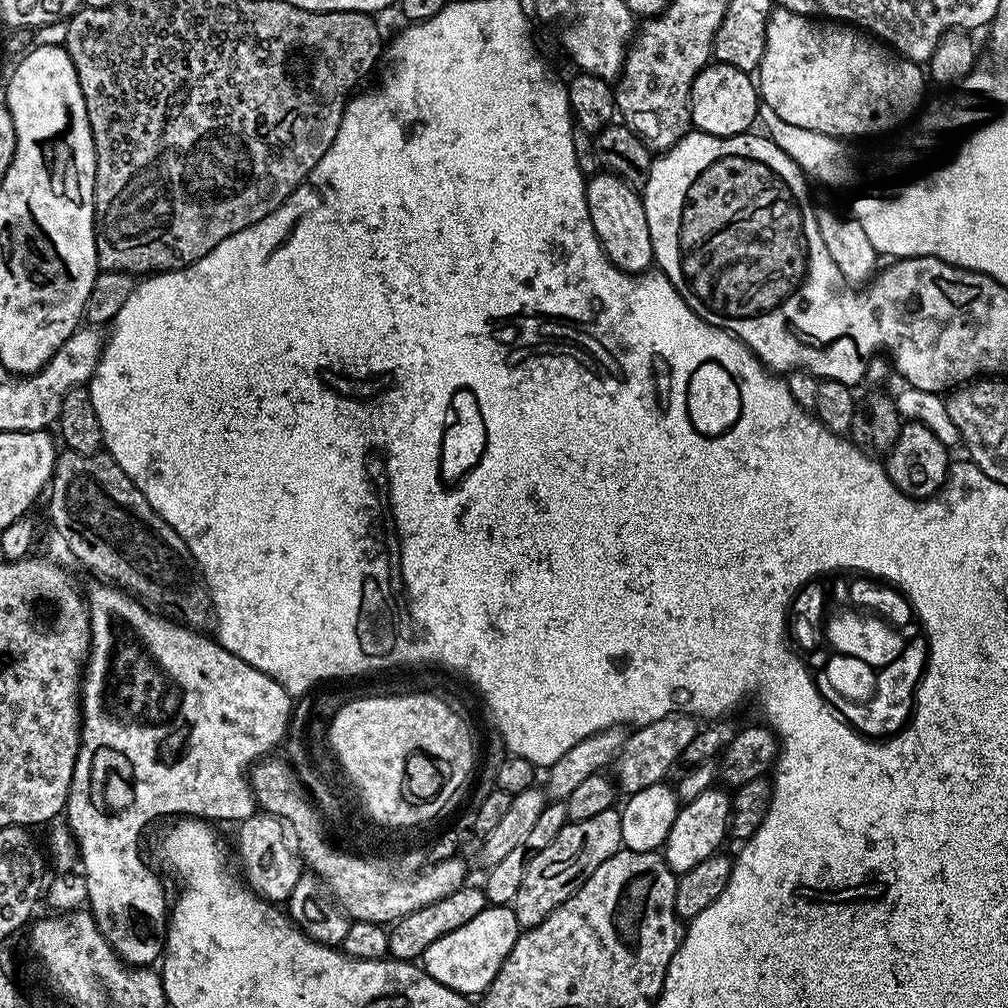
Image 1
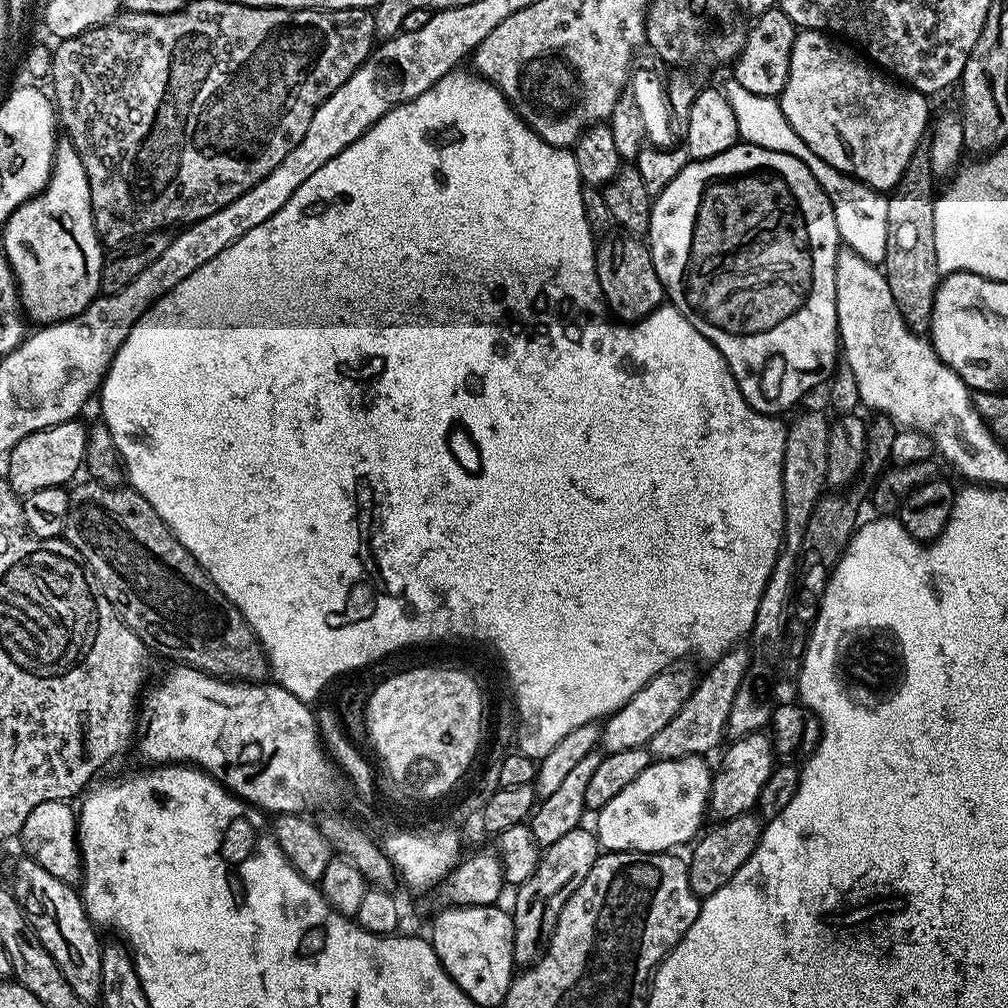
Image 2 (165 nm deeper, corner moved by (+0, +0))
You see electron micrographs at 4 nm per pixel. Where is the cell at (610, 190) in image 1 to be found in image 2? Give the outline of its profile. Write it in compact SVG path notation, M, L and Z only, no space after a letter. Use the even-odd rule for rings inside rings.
M627 234L616 235L620 236L608 236L604 241L599 241L596 250L596 277L600 283L601 297L611 315L617 321L635 324L665 303L664 283L654 270L652 250L646 246L645 241Z

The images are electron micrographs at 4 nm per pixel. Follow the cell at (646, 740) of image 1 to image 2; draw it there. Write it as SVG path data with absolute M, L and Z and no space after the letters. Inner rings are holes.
M744 646L732 648L716 659L709 667L712 669L705 676L703 673L699 677L696 688L682 706L682 710L678 710L678 714L674 714L674 718L670 718L670 722L666 722L664 729L658 730L654 738L650 738L646 747L653 761L704 756L711 748L721 747L720 740L725 739L725 728L730 717L731 706L747 674L749 661L749 649Z

